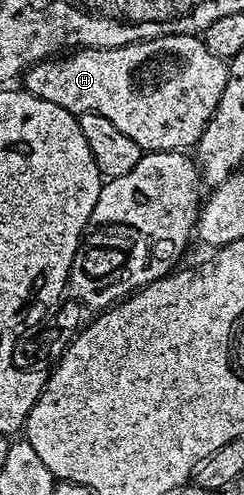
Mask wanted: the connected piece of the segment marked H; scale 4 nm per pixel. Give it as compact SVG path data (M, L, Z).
M164 35L154 39L141 39L138 43L128 43L122 47L86 47L74 50L64 57L44 59L23 72L23 80L25 79L23 87L24 90L30 91L35 97L43 97L43 101L51 101L51 105L59 105L75 116L80 117L90 111L107 117L107 121L111 121L111 125L116 125L123 133L127 133L127 137L131 137L131 141L135 141L135 145L139 145L142 152L179 151L192 148L199 141L203 129L209 124L215 109L219 105L219 97L223 97L223 85L227 85L228 76L228 62L220 59L215 53L211 53L211 49L207 49L204 38L197 35Z

